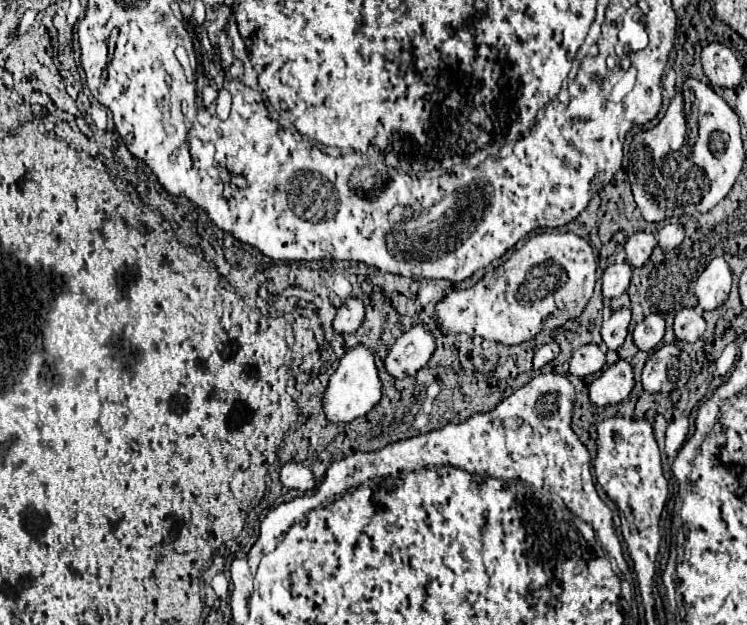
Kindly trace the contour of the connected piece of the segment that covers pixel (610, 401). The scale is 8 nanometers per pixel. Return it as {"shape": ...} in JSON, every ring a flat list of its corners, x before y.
{"shape":[[619,359,615,365,607,367,599,379,595,379,589,385,589,399,597,407,617,405,629,397,633,385,633,365,625,359]]}

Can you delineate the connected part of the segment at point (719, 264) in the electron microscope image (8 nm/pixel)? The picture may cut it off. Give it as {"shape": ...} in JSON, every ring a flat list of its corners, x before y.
{"shape":[[715,257,695,283,695,295,699,299,699,307,705,311,717,309,727,301,729,289,731,289,729,265,723,257]]}

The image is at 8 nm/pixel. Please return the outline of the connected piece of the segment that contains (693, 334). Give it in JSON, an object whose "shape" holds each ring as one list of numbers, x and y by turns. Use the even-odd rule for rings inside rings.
{"shape":[[685,307,681,309,677,315,675,315,675,337,681,339,681,341,697,341,703,331,705,331,705,319,701,315,699,309,691,309,691,307]]}

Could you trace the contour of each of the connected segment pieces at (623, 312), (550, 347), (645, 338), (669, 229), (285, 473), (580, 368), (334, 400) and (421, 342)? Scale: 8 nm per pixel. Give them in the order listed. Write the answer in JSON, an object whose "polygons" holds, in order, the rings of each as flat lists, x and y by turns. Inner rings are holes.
{"polygons":[[[627,307,613,311,611,317,603,321,601,337,609,349,619,349,623,345,629,321,631,321,631,309,627,309]],[[555,341,545,343,533,357,533,369,541,369,545,363,553,361,557,355,559,355,559,345]],[[647,315,641,323,637,323,633,331,633,341,641,351,651,351,655,345,661,343,665,335,665,319,663,315]],[[665,223,659,229,659,235,657,235,659,247,663,251,671,251,671,249,679,247,681,241,683,241,683,237,685,237,685,229,683,229,681,223]],[[289,461,281,467,281,483,289,489,311,491,315,487,315,477,313,477,313,471,303,463]],[[589,343,589,345,579,347,573,353,569,373,579,375,579,377,585,377,585,375,591,375,591,373,601,371,603,365,605,365,605,351,597,343]],[[359,343,341,357,339,369,329,379,329,387,323,395,325,415,333,423,349,423,355,417,369,413,373,405,379,403,379,399,381,399,381,379,375,365,375,353,367,345]],[[413,325,395,341,385,359,385,367,393,377,415,375,429,363,435,347,435,335,423,325]]]}

